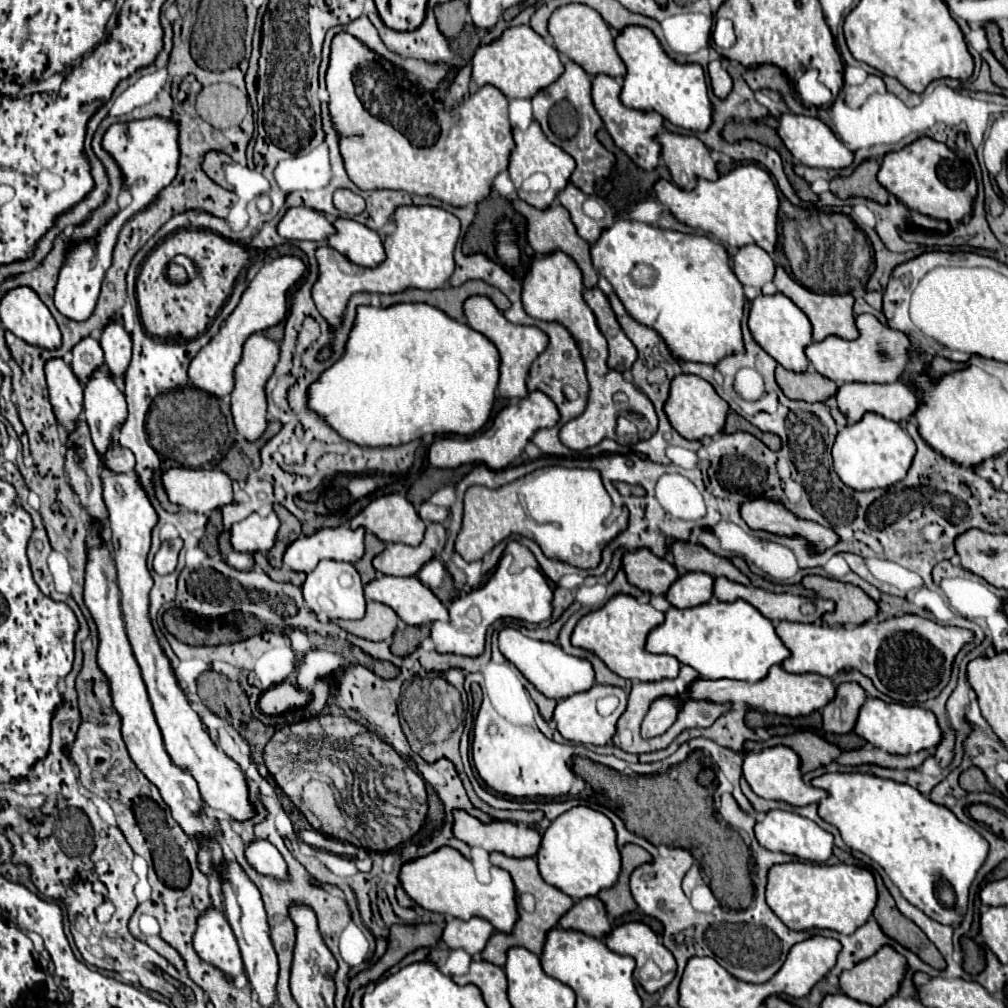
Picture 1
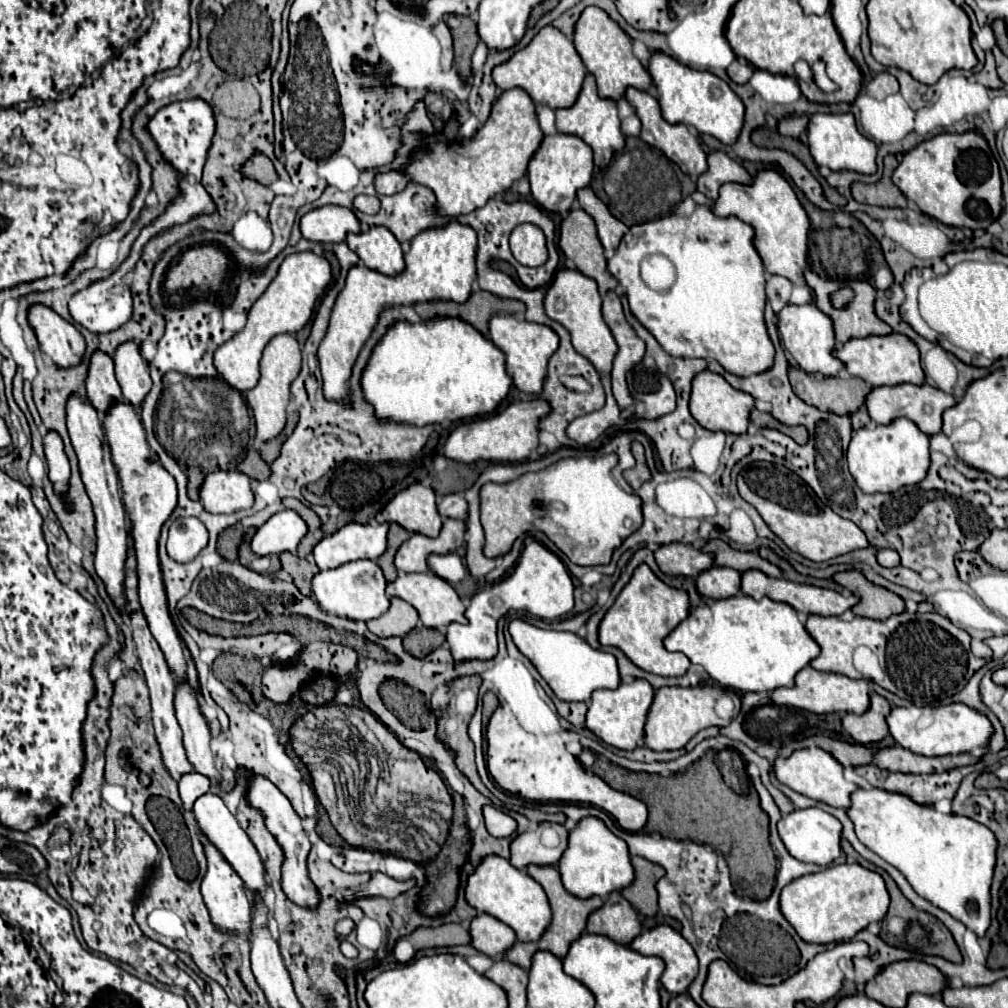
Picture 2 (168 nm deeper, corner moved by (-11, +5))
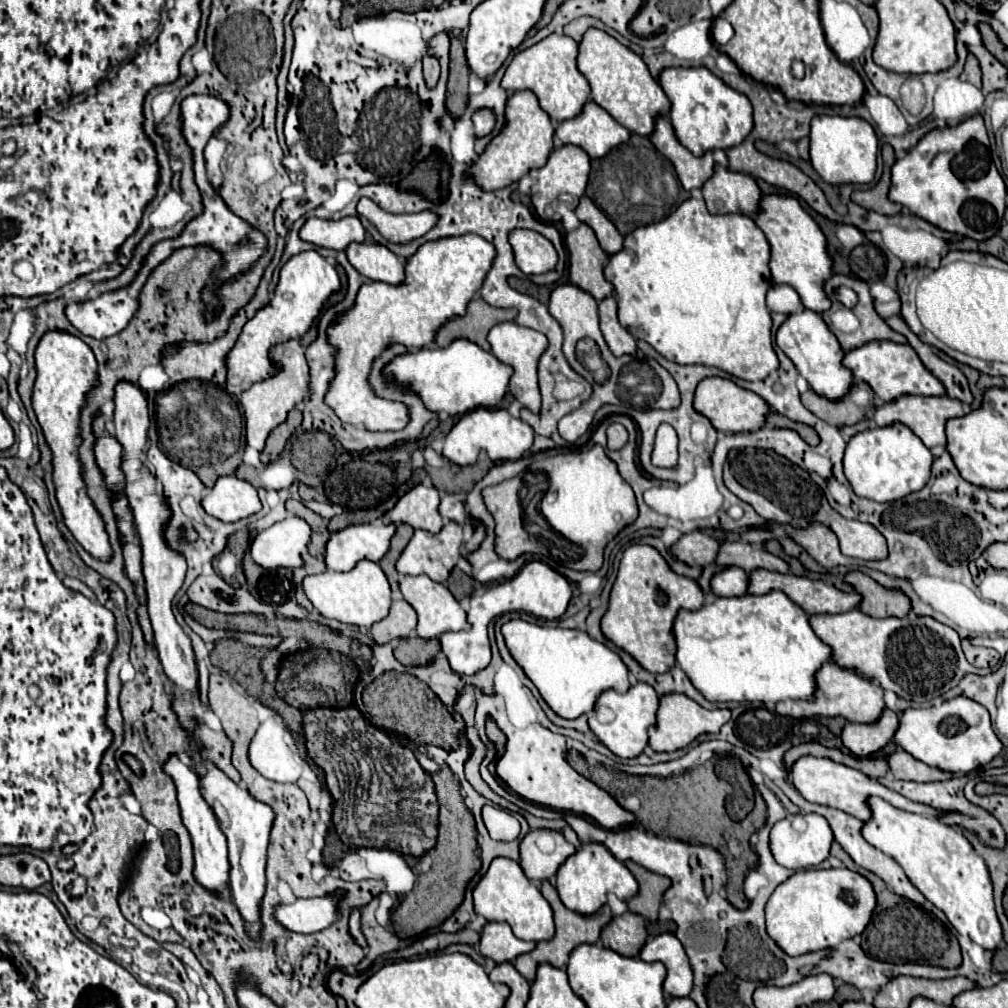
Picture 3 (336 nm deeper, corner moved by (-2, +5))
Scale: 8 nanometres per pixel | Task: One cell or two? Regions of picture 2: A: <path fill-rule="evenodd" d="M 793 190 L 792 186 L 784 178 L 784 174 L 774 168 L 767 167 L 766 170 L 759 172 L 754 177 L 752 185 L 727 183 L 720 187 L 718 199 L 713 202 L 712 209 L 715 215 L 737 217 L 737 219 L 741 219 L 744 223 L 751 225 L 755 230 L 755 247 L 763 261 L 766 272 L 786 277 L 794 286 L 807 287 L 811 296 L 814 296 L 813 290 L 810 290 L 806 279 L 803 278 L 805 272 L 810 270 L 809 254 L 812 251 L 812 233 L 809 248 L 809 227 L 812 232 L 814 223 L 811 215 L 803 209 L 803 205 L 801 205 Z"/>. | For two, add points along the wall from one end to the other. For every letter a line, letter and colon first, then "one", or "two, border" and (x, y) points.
A: one

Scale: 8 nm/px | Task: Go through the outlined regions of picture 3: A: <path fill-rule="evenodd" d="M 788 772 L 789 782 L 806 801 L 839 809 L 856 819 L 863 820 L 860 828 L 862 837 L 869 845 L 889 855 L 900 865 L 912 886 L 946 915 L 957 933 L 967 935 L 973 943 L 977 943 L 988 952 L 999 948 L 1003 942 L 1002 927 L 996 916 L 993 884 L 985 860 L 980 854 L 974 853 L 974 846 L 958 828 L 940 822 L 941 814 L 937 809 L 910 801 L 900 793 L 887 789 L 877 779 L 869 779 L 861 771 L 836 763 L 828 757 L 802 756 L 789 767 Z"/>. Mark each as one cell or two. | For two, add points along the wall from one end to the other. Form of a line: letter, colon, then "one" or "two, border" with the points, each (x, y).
A: two, border (938, 818), (902, 809), (879, 795), (871, 795), (866, 800), (870, 815), (863, 820)

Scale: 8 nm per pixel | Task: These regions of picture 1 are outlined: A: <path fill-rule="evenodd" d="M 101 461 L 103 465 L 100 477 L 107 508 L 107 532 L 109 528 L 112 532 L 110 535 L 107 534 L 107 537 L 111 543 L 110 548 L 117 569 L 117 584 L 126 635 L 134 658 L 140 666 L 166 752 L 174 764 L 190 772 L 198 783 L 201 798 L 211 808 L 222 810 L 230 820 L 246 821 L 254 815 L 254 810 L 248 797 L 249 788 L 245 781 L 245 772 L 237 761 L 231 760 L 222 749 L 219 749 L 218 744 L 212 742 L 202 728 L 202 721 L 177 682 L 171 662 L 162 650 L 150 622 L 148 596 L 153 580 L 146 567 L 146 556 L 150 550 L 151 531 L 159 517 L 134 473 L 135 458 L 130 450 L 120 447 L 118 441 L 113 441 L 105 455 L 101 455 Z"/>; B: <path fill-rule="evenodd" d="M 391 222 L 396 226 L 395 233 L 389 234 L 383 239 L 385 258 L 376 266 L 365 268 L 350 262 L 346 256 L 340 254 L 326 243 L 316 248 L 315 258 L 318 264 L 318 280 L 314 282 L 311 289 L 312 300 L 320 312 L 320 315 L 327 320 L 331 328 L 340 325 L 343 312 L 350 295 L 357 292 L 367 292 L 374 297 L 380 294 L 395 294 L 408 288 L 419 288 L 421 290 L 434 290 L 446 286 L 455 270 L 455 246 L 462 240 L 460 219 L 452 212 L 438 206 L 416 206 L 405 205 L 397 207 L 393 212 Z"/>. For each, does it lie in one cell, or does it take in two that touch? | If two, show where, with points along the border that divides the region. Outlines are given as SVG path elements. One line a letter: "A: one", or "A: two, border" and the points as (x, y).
A: two, border (102, 466), (117, 472), (133, 471)
B: one

